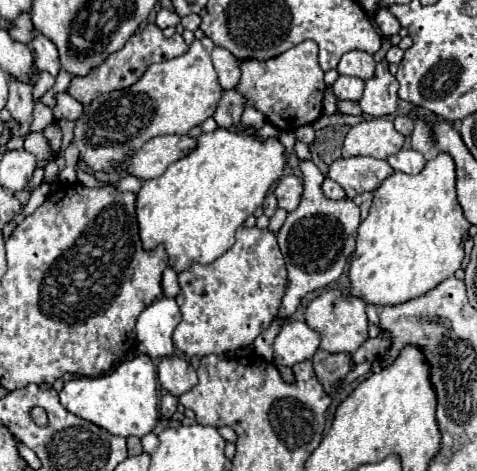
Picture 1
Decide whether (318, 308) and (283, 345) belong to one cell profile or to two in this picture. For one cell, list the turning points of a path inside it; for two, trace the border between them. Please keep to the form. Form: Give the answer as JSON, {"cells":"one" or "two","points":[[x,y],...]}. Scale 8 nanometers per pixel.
{"cells":"two","points":[[305,321],[306,324],[310,326],[310,328],[314,328],[314,330],[317,330],[320,333],[320,349]]}

